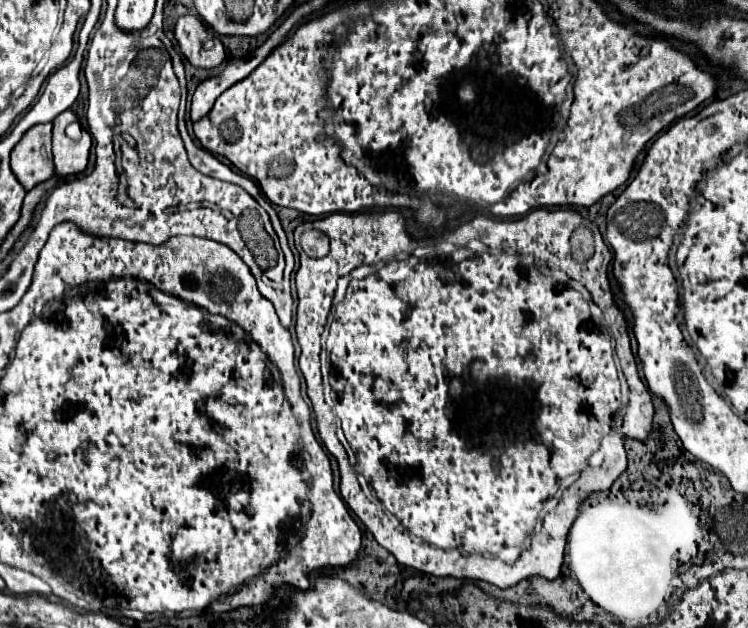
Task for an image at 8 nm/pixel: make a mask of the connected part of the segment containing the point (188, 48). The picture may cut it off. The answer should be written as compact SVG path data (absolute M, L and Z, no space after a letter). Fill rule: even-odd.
M194 15L180 17L174 35L180 53L198 69L214 69L226 59L220 39Z

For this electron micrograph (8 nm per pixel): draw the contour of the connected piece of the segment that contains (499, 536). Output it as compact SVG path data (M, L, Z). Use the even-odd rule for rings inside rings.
M534 209L534 211L530 211L530 213L528 213L528 215L524 215L524 217L520 217L520 219L512 219L512 221L504 221L504 219L492 219L492 217L486 217L486 215L478 215L478 217L474 217L474 219L472 219L472 221L468 221L468 223L462 223L462 225L458 225L458 227L456 227L456 231L450 231L450 233L444 233L444 235L440 235L440 239L444 239L444 241L450 241L450 243L454 243L454 245L458 245L458 249L456 249L456 251L452 251L452 253L438 253L438 251L436 251L436 249L434 249L434 251L430 251L430 255L428 255L428 257L416 257L416 255L412 255L412 252L413 252L413 251L414 251L414 250L415 250L415 248L416 248L416 247L417 247L417 246L418 246L418 241L417 241L417 240L415 240L415 239L412 239L412 237L410 237L410 235L408 235L408 233L406 233L406 221L404 221L404 217L402 217L402 215L400 215L400 213L396 213L396 211L386 211L386 213L334 213L334 215L328 215L328 217L324 217L324 219L318 219L318 221L312 221L312 223L302 223L302 225L300 225L300 227L296 227L296 231L294 231L294 239L296 239L296 247L298 247L298 251L300 251L300 269L298 269L298 273L296 273L296 289L298 289L298 315L296 315L296 339L298 339L298 343L300 343L300 347L302 347L302 355L300 355L300 363L298 363L298 365L300 365L300 371L302 371L302 375L304 375L304 379L306 379L306 393L308 393L308 397L310 397L310 401L312 401L312 409L314 409L314 415L316 415L316 421L318 421L318 433L320 433L320 437L322 437L322 441L324 441L324 445L326 445L326 449L328 449L328 451L330 451L330 453L332 453L332 455L334 455L334 457L336 457L336 459L338 459L338 465L340 465L340 475L342 475L342 483L340 483L340 493L342 493L342 499L344 499L344 501L346 501L346 503L348 503L348 505L350 505L350 509L352 509L352 511L354 511L354 513L356 513L356 517L358 517L358 519L360 519L360 521L362 521L362 523L364 523L364 525L366 525L366 527L368 527L368 529L370 529L370 533L372 533L372 535L374 535L374 539L376 539L376 541L378 541L378 543L380 543L380 545L382 545L382 547L384 547L384 549L388 549L388 551L390 551L390 553L392 553L392 555L394 555L394 557L396 557L396 559L398 559L398 563L402 563L402 565L406 565L406 567L414 567L414 569L418 569L418 571L422 571L422 573L430 573L430 575L436 575L436 577L456 577L456 579L463 579L463 580L465 580L465 579L466 579L466 580L469 580L469 581L476 581L476 580L481 580L481 581L488 581L488 583L492 583L492 585L496 585L496 587L500 587L500 589L506 589L506 587L512 587L512 585L516 585L516 583L518 583L518 581L522 581L522 579L526 579L526 577L530 577L530 575L542 575L542 577L546 577L546 579L556 579L556 577L558 577L558 575L560 575L560 567L562 567L562 559L564 559L564 547L566 547L566 535L568 535L568 531L570 531L570 527L572 527L572 523L574 523L574 521L576 521L576 517L578 517L578 509L580 509L580 505L582 505L582 503L584 503L584 501L586 501L586 499L588 499L588 497L590 497L590 495L592 495L592 493L596 493L596 491L606 491L606 489L610 489L610 487L612 487L612 483L614 483L614 481L616 481L616 479L618 479L618 477L620 477L620 475L622 475L622 473L624 473L624 471L626 471L626 449L624 449L624 441L626 441L626 439L638 439L638 441L646 441L646 439L648 439L648 435L650 435L650 431L652 431L652 419L654 419L654 405L652 405L652 393L650 393L650 391L648 391L648 387L646 387L646 385L644 385L644 383L642 383L642 379L640 379L640 375L638 375L638 365L636 365L636 359L634 359L634 355L632 355L632 349L630 349L630 337L628 337L628 323L626 323L626 317L624 317L624 313L622 313L622 309L620 309L620 307L618 307L618 305L616 305L616 303L614 303L614 301L612 301L612 297L614 297L614 295L612 295L612 289L610 289L610 285L608 285L608 265L610 265L610 261L612 261L612 253L610 253L610 249L608 249L608 245L606 245L606 243L604 243L604 241L602 241L602 235L600 235L600 233L598 233L598 229L596 229L596 227L594 227L594 225L590 225L590 227L592 227L592 231L594 231L594 239L596 239L596 253L594 253L594 255L592 255L592 257L590 257L590 259L588 259L588 261L578 261L578 260L576 260L576 259L574 259L574 257L573 257L573 255L572 255L572 249L571 249L571 254L570 254L570 251L568 251L568 245L570 245L570 235L572 235L572 231L574 231L574 229L576 229L576 227L578 227L578 225L584 225L584 223L586 223L586 219L582 219L582 217L580 217L580 213L578 213L578 211L572 211L572 209L554 209L554 211L550 211L550 209ZM304 229L320 229L320 231L322 231L322 233L326 233L326 235L328 235L328 239L330 239L330 253L328 253L328 255L326 255L326 257L322 257L322 259L310 259L310 257L308 257L308 255L306 255L306 253L304 253L304 251L302 251L302 249L300 249L300 233L302 233L302 231L304 231ZM470 239L480 239L480 241L484 241L484 243L486 243L486 247L490 247L490 249L498 249L498 251L500 251L500 253L490 253L490 251L484 251L484 253L480 253L480 255L476 255L476 253L472 253L472 251L470 251L470 249L468 249L468 247L462 247L462 245L466 245L466 243L468 243L468 241L470 241ZM504 249L516 249L516 251L520 251L520 253L534 253L534 255L536 255L536 259L538 259L538 267L544 267L544 265L546 265L546 267L550 267L550 269L566 269L566 270L563 270L563 271L565 271L565 272L566 272L566 273L567 273L567 274L568 274L568 275L569 275L569 277L576 277L576 279L578 279L578 281L580 281L580 283L582 283L582 285L584 285L584 287L586 287L586 289L588 289L588 291L590 291L590 293L592 293L592 301L594 301L594 303L596 303L596 305L598 305L598 307L600 307L600 309L602 309L602 311L604 311L604 317L606 317L606 321L608 321L608 327L610 327L610 329L612 329L612 335L614 335L614 341L616 341L616 355L618 355L618 359L620 359L620 363L622 363L622 369L624 369L624 374L623 374L623 371L622 371L622 369L621 369L621 366L620 366L620 364L619 364L619 361L616 361L616 362L617 362L617 369L618 369L618 371L616 371L616 365L614 365L614 355L612 355L612 343L610 343L610 335L608 335L608 333L606 333L606 329L602 329L602 327L598 327L598 325L596 325L596 323L594 323L594 321L592 321L592 315L590 315L590 305L588 305L588 301L586 301L586 299L584 299L584 297L582 297L582 295L580 295L580 293L578 293L578 291L576 291L576 289L572 289L572 287L562 287L562 285L560 285L560 283L558 283L558 281L554 281L554 279L552 279L552 277L548 277L548 275L542 275L542 273L540 273L540 269L538 269L538 267L536 267L536 265L534 265L534 267L522 267L522 265L520 265L520 263L518 263L518 257L516 257L516 255L508 255L508 253L504 253ZM400 251L404 251L404 253L407 253L407 254L408 254L408 257L406 257L406 259L396 259L396 255L397 255L397 254L399 254L399 253L400 253ZM378 261L384 261L384 267L380 267L380 269L376 269L376 271L374 271L374 273L370 273L370 275L368 275L368 277L364 277L364 279L352 279L352 281L350 281L350 285L348 285L348 289L346 289L346 297L344 297L344 299L342 299L342 301L340 301L340 303L338 303L338 305L336 305L336 306L335 306L335 313L334 313L334 315L332 315L332 314L331 314L331 309L332 309L332 306L333 306L333 300L334 300L334 294L335 294L335 291L336 291L336 288L337 288L337 282L338 282L338 279L340 279L340 277L344 277L344 275L348 275L348 273L350 273L350 271L352 271L352 269L356 269L356 267L358 267L358 265L362 265L362 263L378 263ZM320 345L321 345L321 346L322 346L322 350L323 350L323 349L324 349L324 348L325 348L325 349L328 349L328 355L329 355L329 353L330 353L330 357L329 357L329 358L328 358L328 361L321 361L321 357L320 357L320 355L321 355L321 352L322 352L322 350L320 350ZM506 389L510 389L510 397L504 397L504 393L506 393ZM502 397L504 397L504 419L506 419L506 423L508 423L508 427L490 427L490 429L496 429L496 431L492 431L492 437L494 437L494 439L492 439L492 441L490 441L490 447L486 447L486 443L488 443L488 441L484 441L484 437L486 437L486 435L484 435L484 433L488 433L488 429L486 429L486 431L482 431L482 429L478 429L478 425L482 425L482 421L490 421L490 417L494 417L494 413L498 413L498 401L502 401ZM622 400L623 400L623 401L624 401L624 403L625 403L625 402L626 402L626 401L627 401L627 400L628 400L628 405L626 405L626 417L624 417L624 423L622 423L622 427L620 427L620 429L616 429L616 431L611 431L611 432L610 432L610 429L612 429L612 419L614 419L614 415L616 415L616 411L618 411L618 409L620 409L620 407L622 407ZM596 451L598 451L598 452L600 452L600 454L601 454L601 455L602 455L602 457L603 457L603 462L602 462L602 467L591 467L591 464L590 464L590 466L589 466L589 467L588 467L588 457L589 457L589 458L593 458L593 457L594 457L594 456L595 456L595 454L593 454L593 455L592 455L592 453L596 453ZM574 473L578 473L578 478L579 478L579 477L580 477L580 479L578 479L578 481L574 481L574 482L573 482L573 483L572 483L572 484L571 484L571 485L570 485L570 487L568 487L568 491L564 491L564 495L561 495L561 497L562 497L562 501L560 501L560 500L561 500L561 497L560 497L560 498L559 498L559 501L558 501L558 500L557 500L557 498L556 498L556 493L557 493L557 492L556 492L556 491L558 491L558 487L560 487L560 483L562 483L562 481L564 481L564 479L566 479L566 477L568 477L568 475L574 475ZM360 477L362 477L362 478L364 478L364 479L366 479L366 481L368 481L368 483L370 483L370 485L372 485L372 492L373 492L373 493L372 493L372 495L373 495L373 499L372 499L372 500L370 500L370 499L368 499L368 497L366 497L366 495L364 495L364 493L362 493L362 489L360 489L360 483L358 483L358 478L360 478ZM538 517L540 517L540 519L541 519L541 528L542 528L542 531L539 531L539 529L540 529L540 525L539 525L539 527L538 527L538 526L536 526L536 529L534 529L534 525L536 525L536 521L538 521Z

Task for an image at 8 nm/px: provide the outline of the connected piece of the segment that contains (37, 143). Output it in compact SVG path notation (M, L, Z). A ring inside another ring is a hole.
M50 123L36 125L24 133L22 141L18 141L18 145L12 149L10 167L26 191L54 175Z

